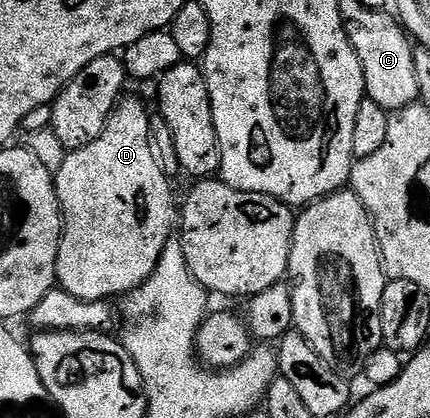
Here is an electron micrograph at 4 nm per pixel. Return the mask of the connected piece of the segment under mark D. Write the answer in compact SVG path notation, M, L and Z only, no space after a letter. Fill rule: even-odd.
M122 98L121 102L109 115L107 125L103 129L103 133L99 133L99 137L95 141L91 141L91 145L83 145L77 151L71 151L66 154L63 165L55 172L55 182L57 185L57 196L61 202L61 213L63 216L63 230L61 232L61 248L59 249L59 257L57 258L57 283L60 290L71 293L80 299L87 301L106 301L112 300L112 295L116 297L124 297L130 291L135 290L139 285L143 285L155 273L155 269L159 265L159 261L163 257L165 247L170 243L175 235L175 224L179 219L179 203L173 200L173 187L170 176L166 175L161 163L157 160L157 154L153 152L153 138L149 135L149 117L151 111L147 109L137 99Z

